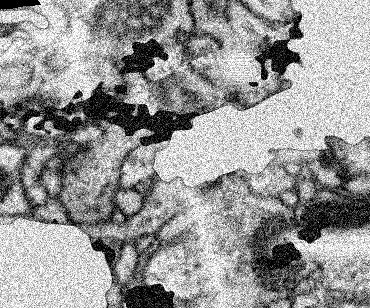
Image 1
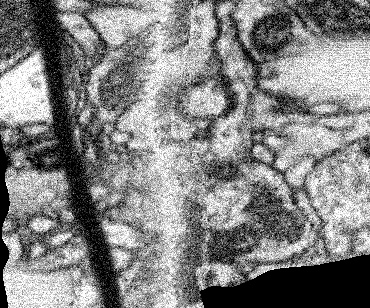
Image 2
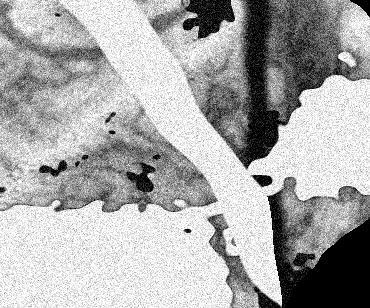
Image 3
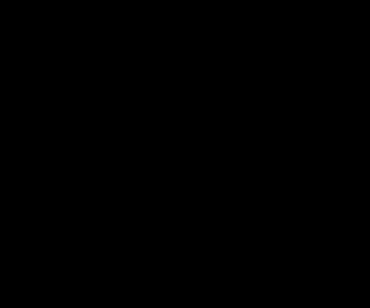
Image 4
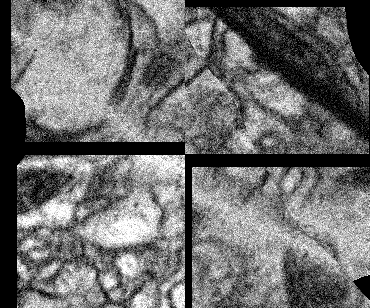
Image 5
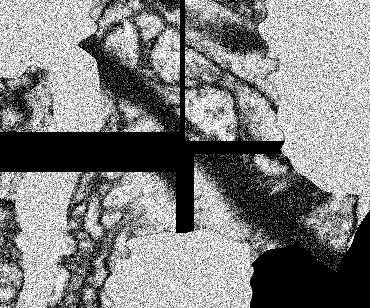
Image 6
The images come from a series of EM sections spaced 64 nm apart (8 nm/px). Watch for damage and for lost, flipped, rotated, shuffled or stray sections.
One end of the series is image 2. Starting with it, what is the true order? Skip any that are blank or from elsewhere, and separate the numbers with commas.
2, 5, 3, 6, 1

